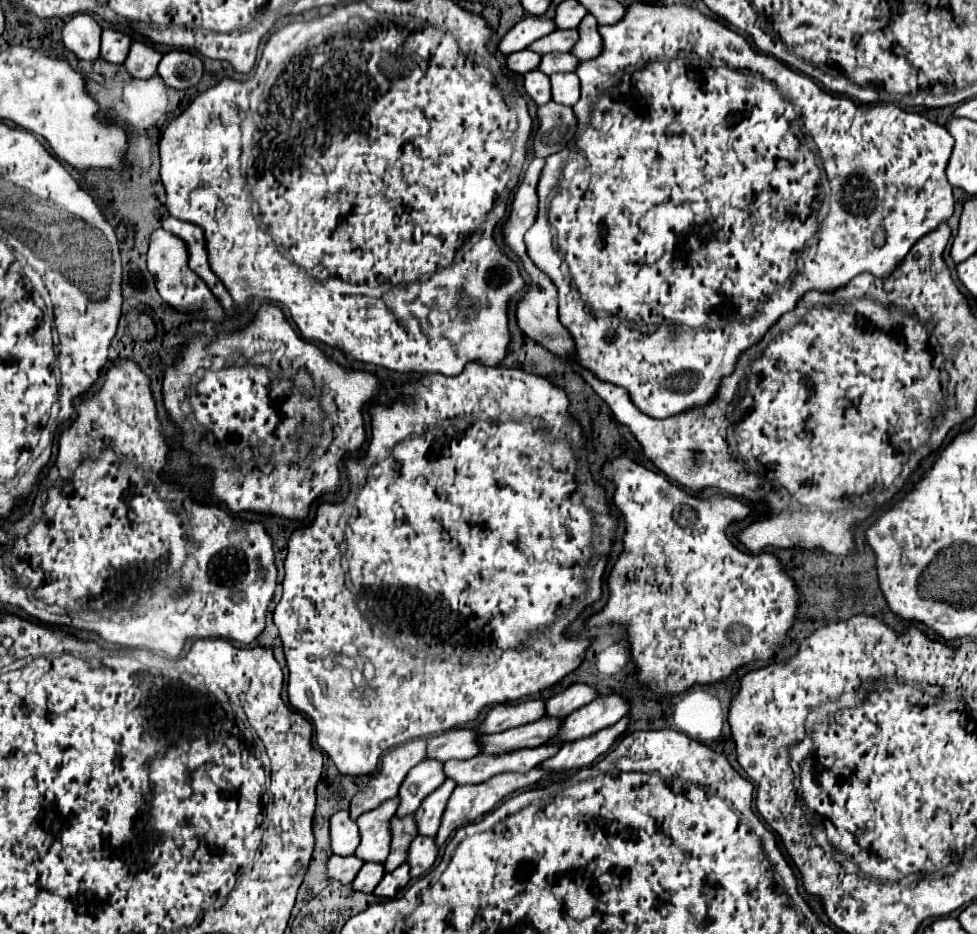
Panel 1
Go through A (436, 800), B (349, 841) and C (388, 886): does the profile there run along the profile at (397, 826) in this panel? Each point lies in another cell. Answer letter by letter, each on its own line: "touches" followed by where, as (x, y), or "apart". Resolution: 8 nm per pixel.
A: touches (414, 825)
B: apart
C: touches (394, 868)

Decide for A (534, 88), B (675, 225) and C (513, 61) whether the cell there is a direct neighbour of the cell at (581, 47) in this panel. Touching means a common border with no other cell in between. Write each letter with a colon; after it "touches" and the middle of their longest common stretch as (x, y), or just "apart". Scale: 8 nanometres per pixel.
A: apart
B: touches (601, 46)
C: apart

